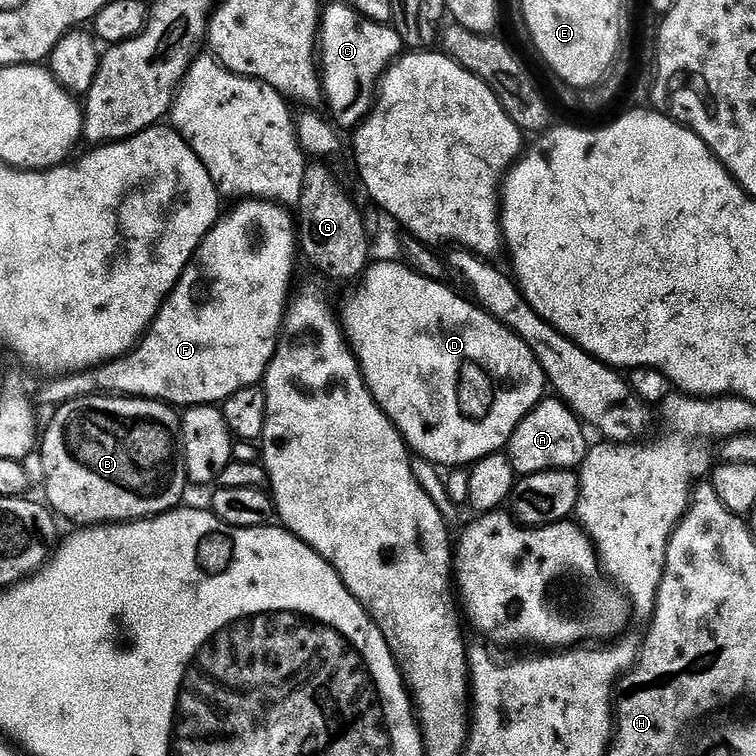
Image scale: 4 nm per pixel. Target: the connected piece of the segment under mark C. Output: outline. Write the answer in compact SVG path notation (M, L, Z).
M347 3L332 4L324 12L324 21L320 24L320 44L318 40L318 60L320 63L321 93L323 103L326 102L331 112L340 114L344 110L344 98L354 98L357 96L360 86L375 79L376 73L382 64L373 60L372 55L379 50L381 29L373 24L371 20L365 20L360 13L348 7Z

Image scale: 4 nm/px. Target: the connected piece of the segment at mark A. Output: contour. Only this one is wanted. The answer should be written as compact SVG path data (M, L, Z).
M545 398L520 420L520 425L508 440L506 455L512 464L512 469L520 476L553 470L576 470L584 463L584 458L588 455L590 447L590 440L584 437L584 432L586 432L585 425L564 401L559 398Z

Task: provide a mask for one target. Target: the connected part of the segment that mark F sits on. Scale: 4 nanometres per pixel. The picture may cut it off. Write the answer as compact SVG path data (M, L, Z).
M264 200L264 244L260 246L256 240L250 240L248 234L244 236L244 224L228 228L226 222L217 219L215 226L204 236L196 255L160 305L159 312L139 343L115 360L45 379L48 381L34 395L35 403L59 406L83 396L115 394L142 400L159 400L169 406L216 406L230 398L234 390L259 385L276 352L286 299L290 294L288 278L292 274L296 256L298 258L298 228L293 217L291 220L288 216L291 216L289 209Z

